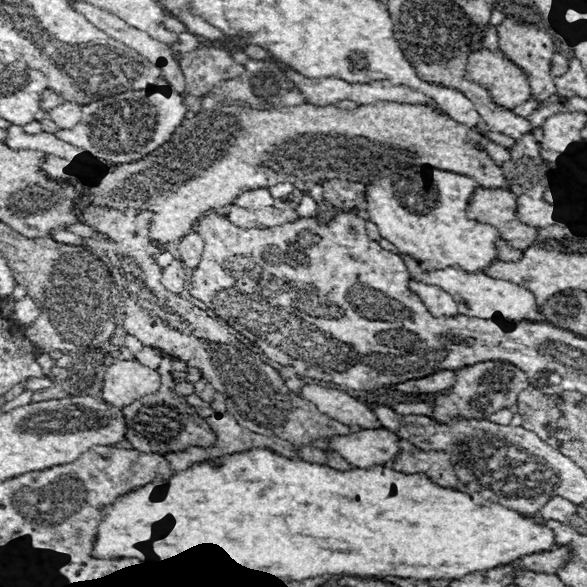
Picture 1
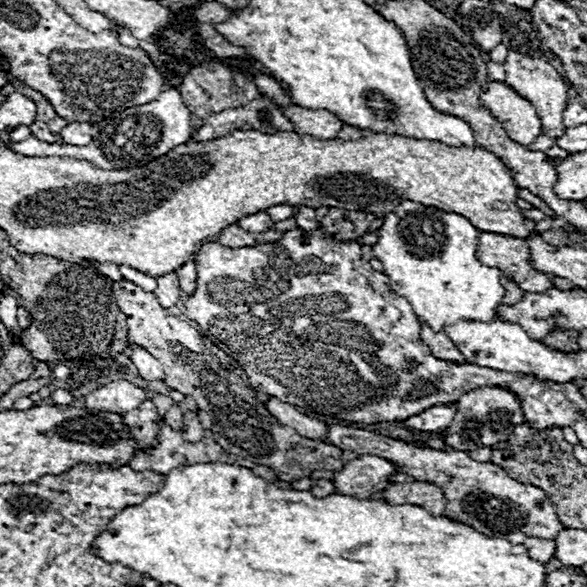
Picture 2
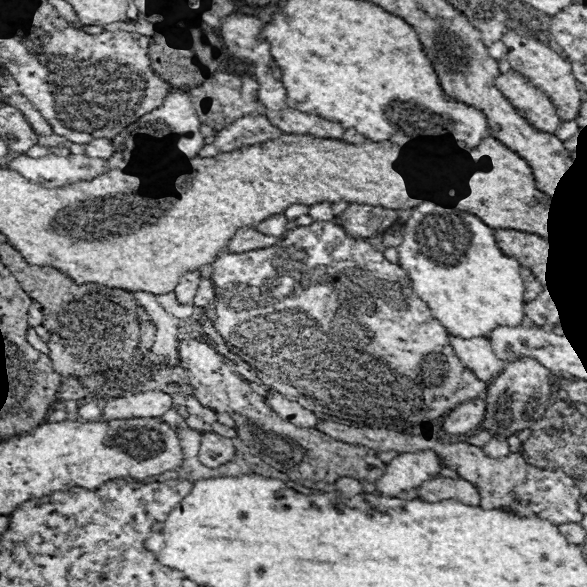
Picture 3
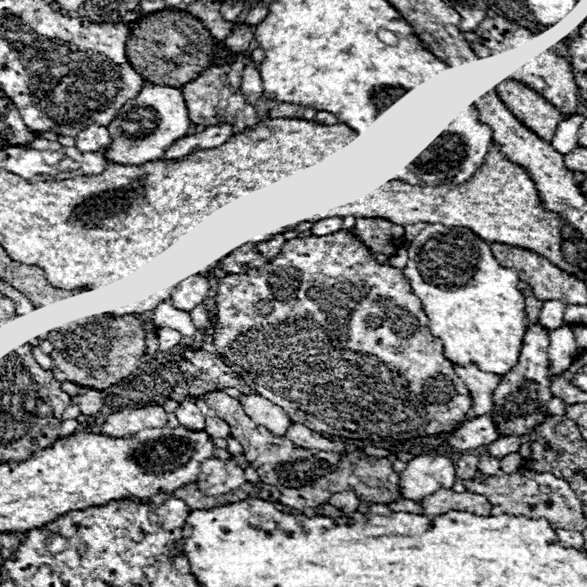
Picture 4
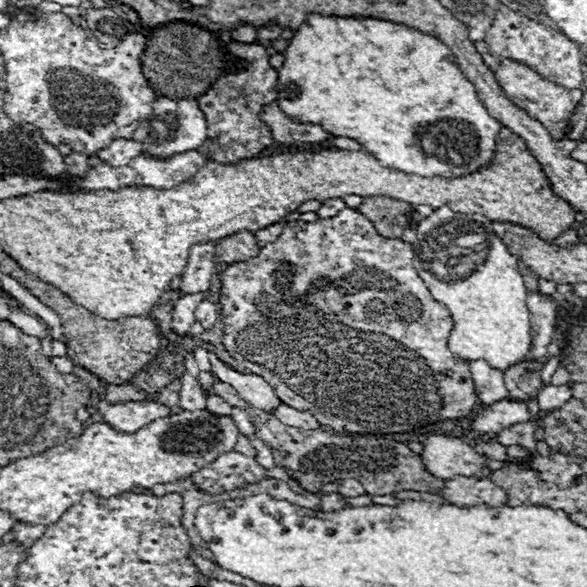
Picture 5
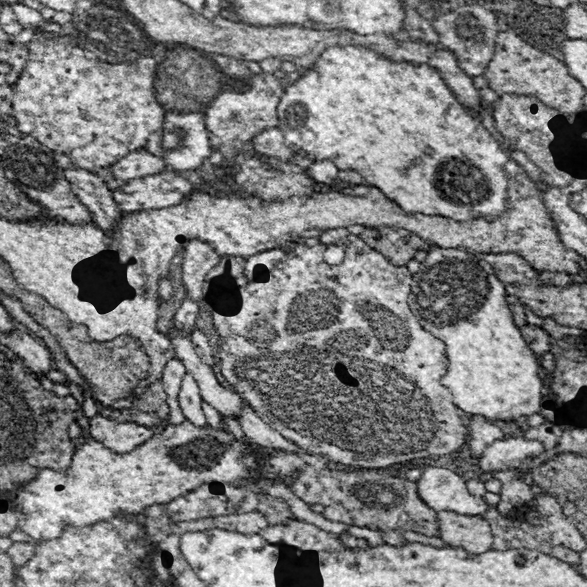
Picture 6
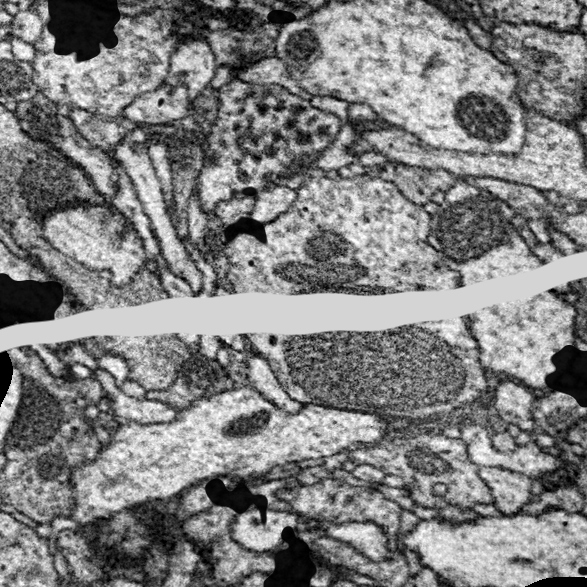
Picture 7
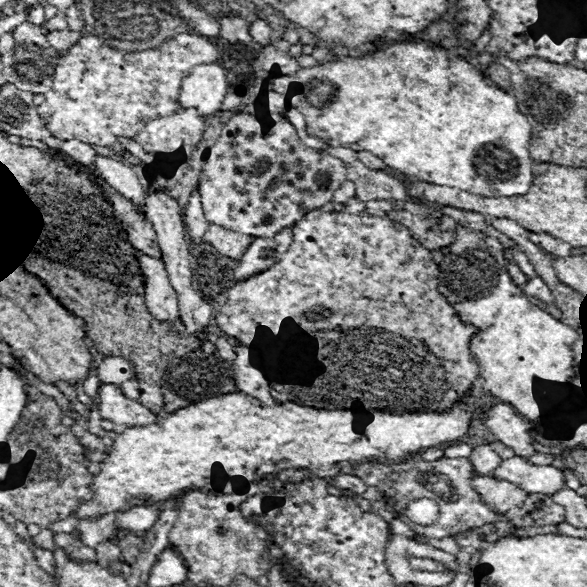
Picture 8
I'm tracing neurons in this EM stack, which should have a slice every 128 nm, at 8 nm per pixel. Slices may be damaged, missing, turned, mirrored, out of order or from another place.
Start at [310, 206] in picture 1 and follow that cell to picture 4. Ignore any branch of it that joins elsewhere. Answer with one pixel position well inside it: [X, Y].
[324, 227]

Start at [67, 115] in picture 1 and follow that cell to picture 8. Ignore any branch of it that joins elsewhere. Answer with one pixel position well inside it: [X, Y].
[174, 139]

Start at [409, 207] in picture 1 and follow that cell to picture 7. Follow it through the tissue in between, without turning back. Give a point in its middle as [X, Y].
[522, 328]

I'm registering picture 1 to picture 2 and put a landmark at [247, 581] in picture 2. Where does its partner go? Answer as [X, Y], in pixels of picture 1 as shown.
[272, 558]

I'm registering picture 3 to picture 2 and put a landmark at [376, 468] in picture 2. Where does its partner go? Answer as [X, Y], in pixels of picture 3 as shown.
[400, 467]

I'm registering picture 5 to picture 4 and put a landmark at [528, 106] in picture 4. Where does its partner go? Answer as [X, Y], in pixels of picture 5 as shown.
[529, 93]

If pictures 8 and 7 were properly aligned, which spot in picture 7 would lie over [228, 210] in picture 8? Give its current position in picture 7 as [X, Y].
[230, 172]

